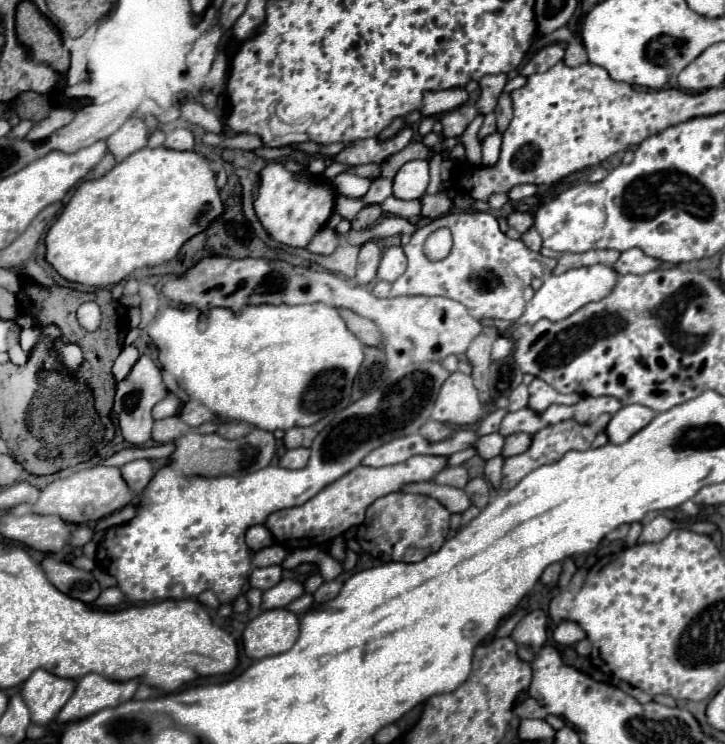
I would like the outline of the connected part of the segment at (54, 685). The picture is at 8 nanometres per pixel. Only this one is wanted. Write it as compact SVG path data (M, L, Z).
M35 670L29 680L21 686L19 694L25 702L29 700L31 722L49 724L73 692L75 680L59 678L55 674L49 674L47 670Z

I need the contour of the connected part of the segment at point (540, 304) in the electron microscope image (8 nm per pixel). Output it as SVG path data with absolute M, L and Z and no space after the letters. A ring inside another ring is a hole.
M595 264L595 266L587 266L587 268L573 268L567 270L559 276L551 274L543 286L535 292L533 300L527 302L527 308L523 312L523 316L515 322L515 324L535 324L541 318L547 320L563 320L567 316L571 316L573 312L577 312L579 308L583 308L589 302L599 302L605 296L611 294L611 288L615 288L615 280L617 280L617 272L607 266L607 264Z

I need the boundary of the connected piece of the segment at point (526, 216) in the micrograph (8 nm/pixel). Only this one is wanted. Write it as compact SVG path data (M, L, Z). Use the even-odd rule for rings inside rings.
M513 212L507 216L509 226L515 228L519 234L525 234L529 228L533 228L533 216L529 212Z

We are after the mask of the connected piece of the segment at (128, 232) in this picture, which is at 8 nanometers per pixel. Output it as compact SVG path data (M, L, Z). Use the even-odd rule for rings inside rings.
M163 146L141 148L105 176L77 186L45 236L45 260L69 282L113 286L137 268L175 258L183 242L203 232L221 212L209 160Z

